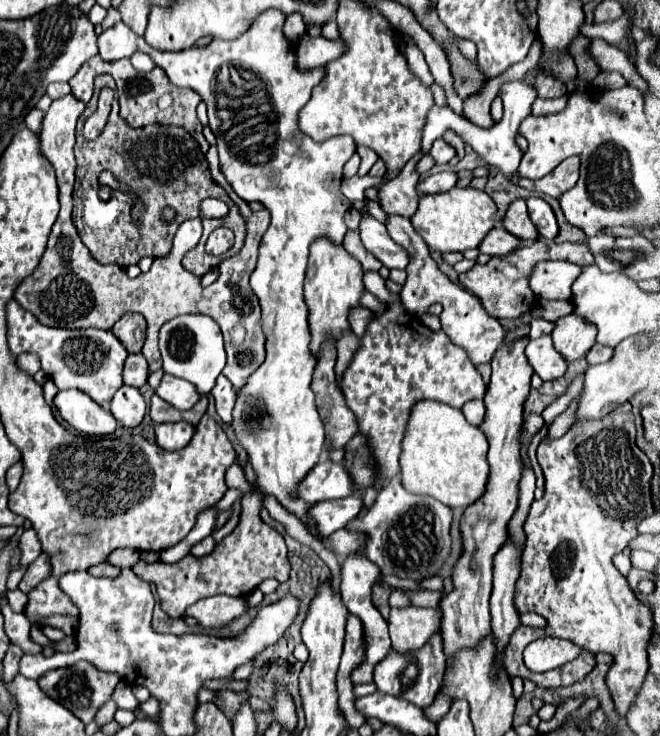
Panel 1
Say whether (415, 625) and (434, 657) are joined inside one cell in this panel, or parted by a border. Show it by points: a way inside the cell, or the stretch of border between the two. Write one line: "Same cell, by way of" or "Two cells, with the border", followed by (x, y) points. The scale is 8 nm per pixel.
Two cells, with the border (392, 647), (397, 650), (397, 653), (411, 653), (415, 649), (424, 647), (429, 642), (429, 639), (441, 629)

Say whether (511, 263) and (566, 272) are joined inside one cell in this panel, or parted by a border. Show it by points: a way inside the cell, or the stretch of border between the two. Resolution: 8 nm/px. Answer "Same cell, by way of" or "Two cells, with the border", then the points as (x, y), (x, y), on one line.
Two cells, with the border (536, 300), (534, 293), (529, 287), (529, 277), (531, 277), (532, 270), (535, 269), (535, 265), (538, 262), (563, 260), (573, 262), (581, 267)

